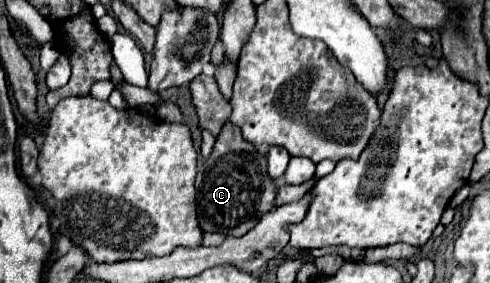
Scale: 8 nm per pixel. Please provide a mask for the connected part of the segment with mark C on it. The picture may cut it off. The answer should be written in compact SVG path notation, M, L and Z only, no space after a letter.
M225 122L215 140L215 148L197 172L197 214L205 232L223 232L229 236L247 234L259 220L275 208L277 184L267 174L267 156L259 154L255 144L241 136L241 130Z

